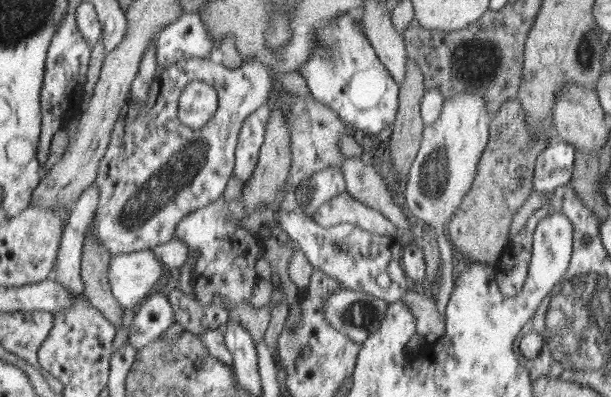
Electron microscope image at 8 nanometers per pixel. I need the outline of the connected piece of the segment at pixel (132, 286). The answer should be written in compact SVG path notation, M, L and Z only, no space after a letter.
M153 249L110 257L109 286L123 309L135 309L146 300L155 283L165 272Z

